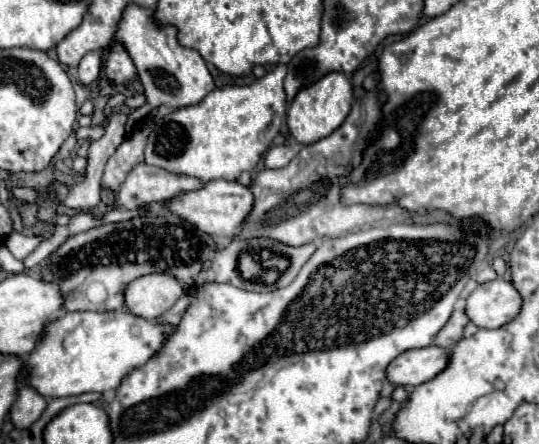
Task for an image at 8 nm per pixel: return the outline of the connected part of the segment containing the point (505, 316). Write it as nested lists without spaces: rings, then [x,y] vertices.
[[[495,279],[479,285],[465,305],[465,315],[471,323],[483,329],[497,329],[509,323],[521,307],[521,297],[511,283]]]

